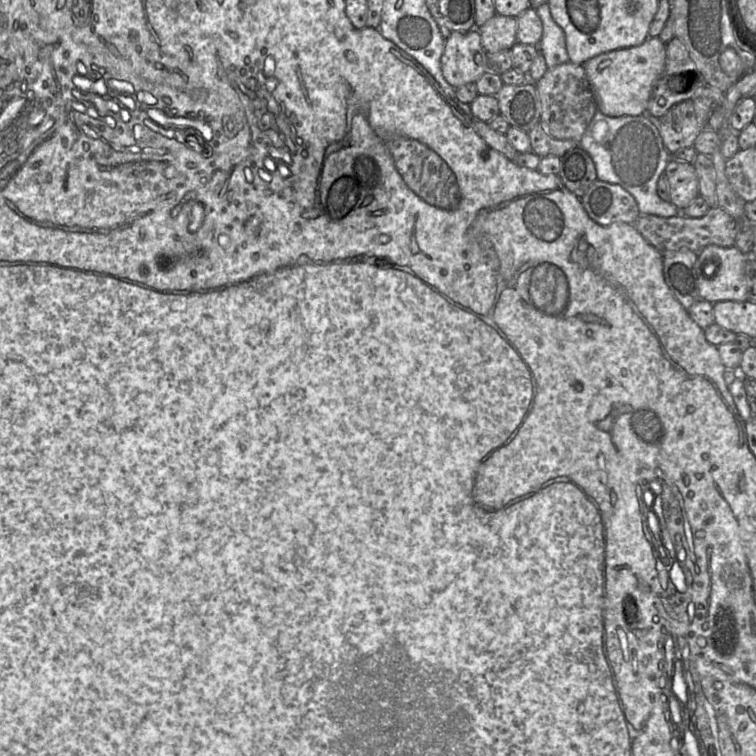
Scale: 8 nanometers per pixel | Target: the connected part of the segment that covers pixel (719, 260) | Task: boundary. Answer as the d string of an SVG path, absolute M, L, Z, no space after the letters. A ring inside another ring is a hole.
M708 245L697 255L696 279L699 300L705 300L712 304L719 301L744 302L748 300L746 280L747 255L744 255L736 246L720 247ZM707 259L713 259L719 266L714 277L707 277L703 272L703 264Z

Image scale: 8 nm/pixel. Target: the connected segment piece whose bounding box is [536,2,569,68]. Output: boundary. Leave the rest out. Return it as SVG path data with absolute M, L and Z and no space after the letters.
M547 2L537 9L543 25L542 38L538 44L539 52L544 56L548 68L566 63L569 56L566 50L565 34L560 26L553 20Z

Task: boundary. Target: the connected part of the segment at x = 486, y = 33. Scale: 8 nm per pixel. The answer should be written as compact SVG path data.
M495 14L479 29L487 53L510 50L517 42L517 18Z

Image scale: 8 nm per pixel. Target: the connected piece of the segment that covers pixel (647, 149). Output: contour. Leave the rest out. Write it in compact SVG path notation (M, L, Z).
M596 111L579 146L592 158L597 180L618 184L636 200L640 215L673 217L680 210L657 194L657 183L669 163L669 152L663 145L657 119L649 115L610 117Z

